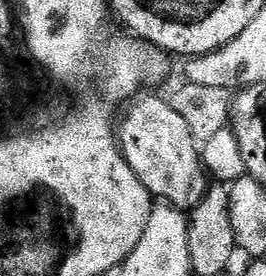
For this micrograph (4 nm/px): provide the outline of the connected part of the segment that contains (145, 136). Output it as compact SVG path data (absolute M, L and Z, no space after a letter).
M141 92L131 99L129 110L117 129L117 143L120 153L123 155L131 170L139 178L139 182L147 188L152 197L176 206L183 210L191 209L202 196L200 180L204 177L202 156L197 141L193 138L188 123L172 108L169 101L160 98L154 92Z

